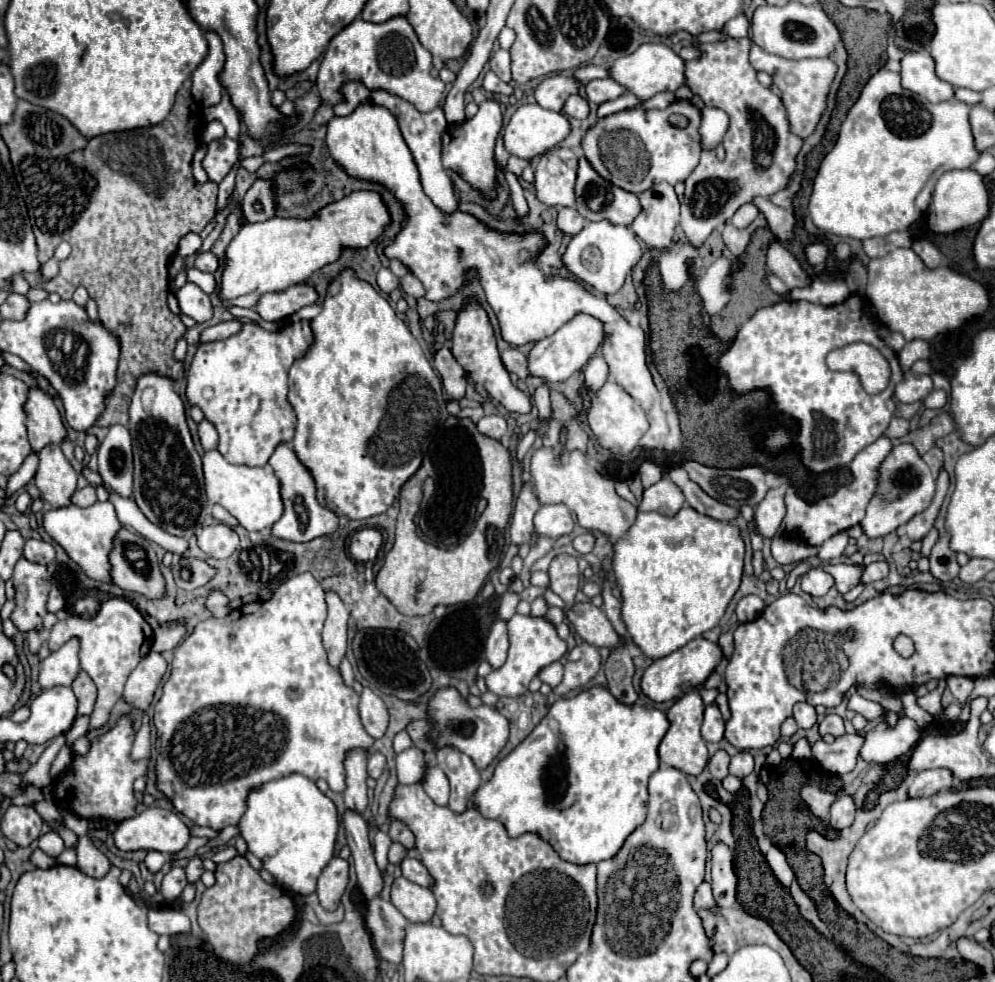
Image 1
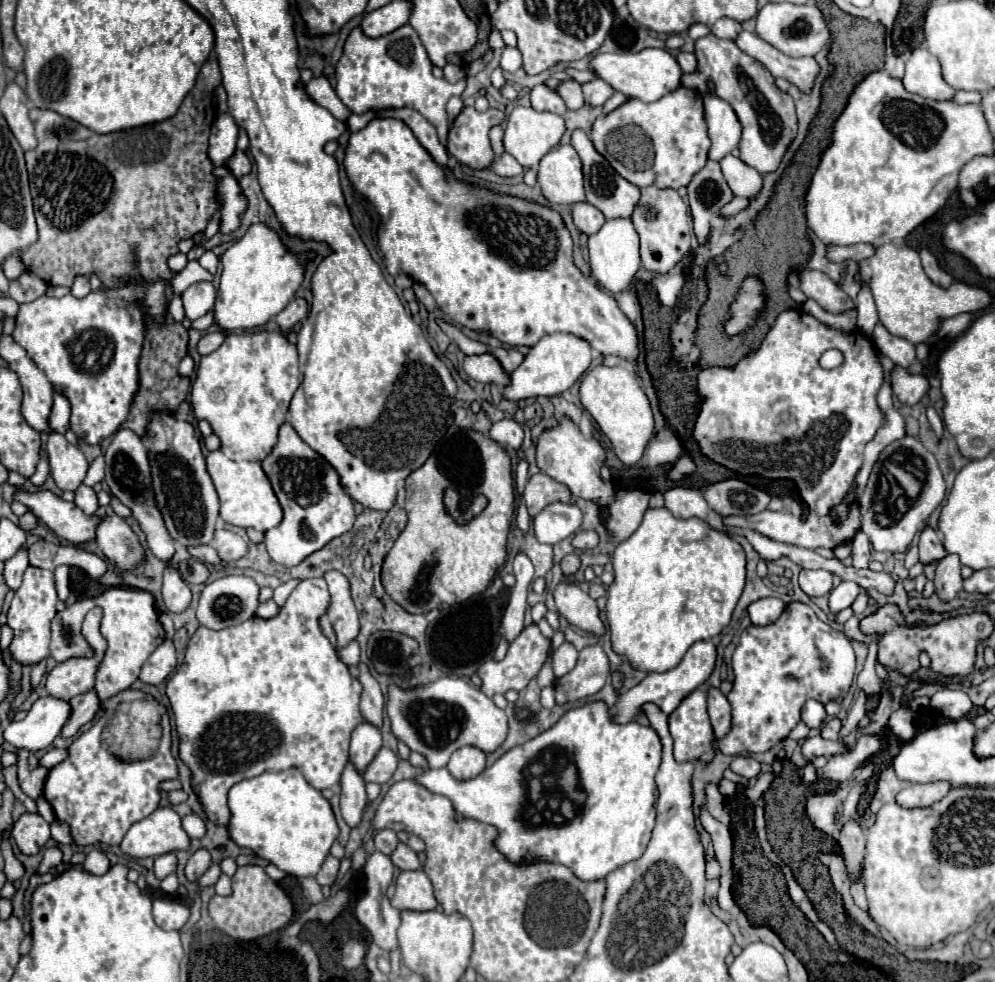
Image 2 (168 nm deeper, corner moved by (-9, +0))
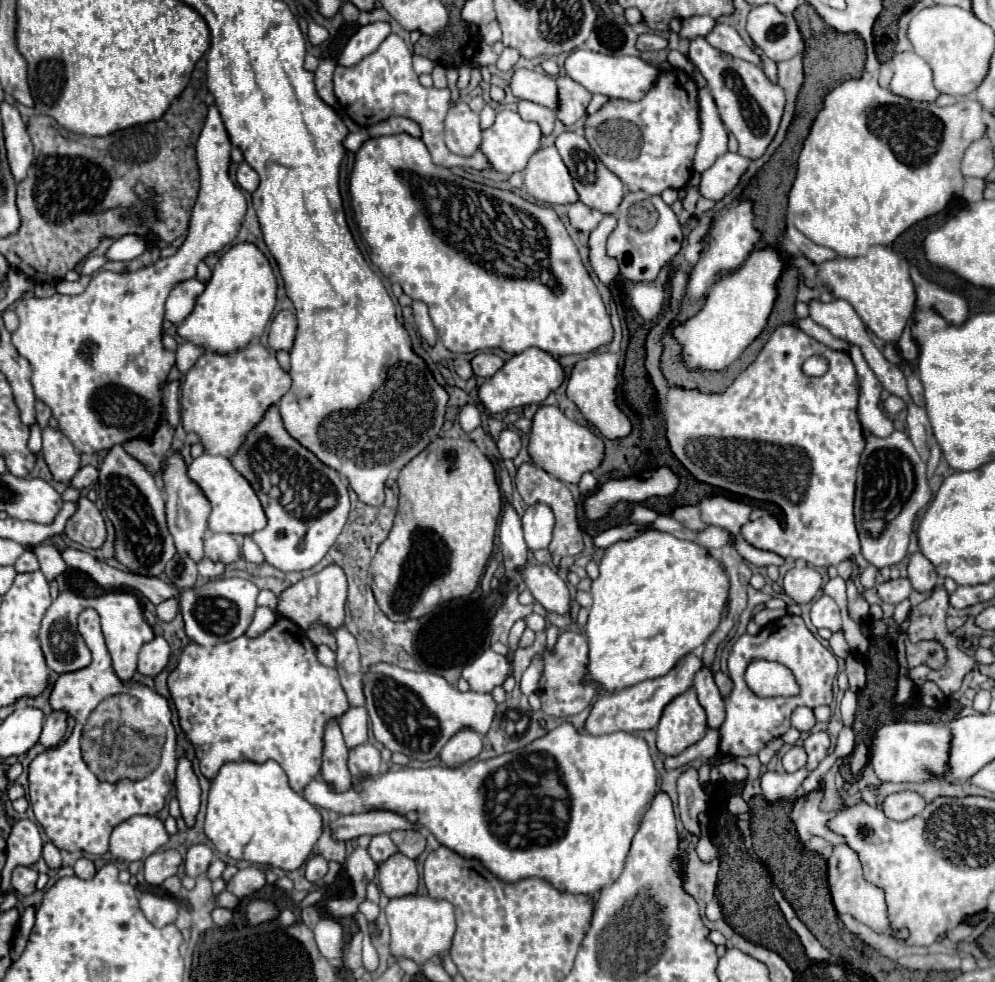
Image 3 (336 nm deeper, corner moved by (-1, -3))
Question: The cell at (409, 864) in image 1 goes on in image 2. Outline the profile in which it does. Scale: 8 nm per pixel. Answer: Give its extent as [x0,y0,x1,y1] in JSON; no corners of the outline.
[390,844,422,870]

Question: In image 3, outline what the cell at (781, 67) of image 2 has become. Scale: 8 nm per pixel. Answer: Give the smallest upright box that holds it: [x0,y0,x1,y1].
[704,23,760,63]

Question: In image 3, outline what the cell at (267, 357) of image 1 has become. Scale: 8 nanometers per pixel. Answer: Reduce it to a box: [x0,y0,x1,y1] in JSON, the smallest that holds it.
[182,343,290,457]

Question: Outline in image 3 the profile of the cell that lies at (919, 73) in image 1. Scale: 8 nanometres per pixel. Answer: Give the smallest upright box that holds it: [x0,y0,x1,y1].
[890,51,940,101]

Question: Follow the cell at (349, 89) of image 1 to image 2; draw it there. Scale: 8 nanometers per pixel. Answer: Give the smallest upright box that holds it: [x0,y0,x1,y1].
[348,110,376,132]

